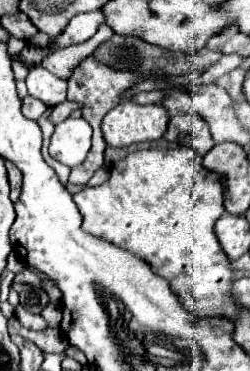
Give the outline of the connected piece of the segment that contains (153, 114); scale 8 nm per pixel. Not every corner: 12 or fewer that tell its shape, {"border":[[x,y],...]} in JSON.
{"border":[[119,102],[101,122],[113,148],[157,140],[169,112],[161,104]]}

